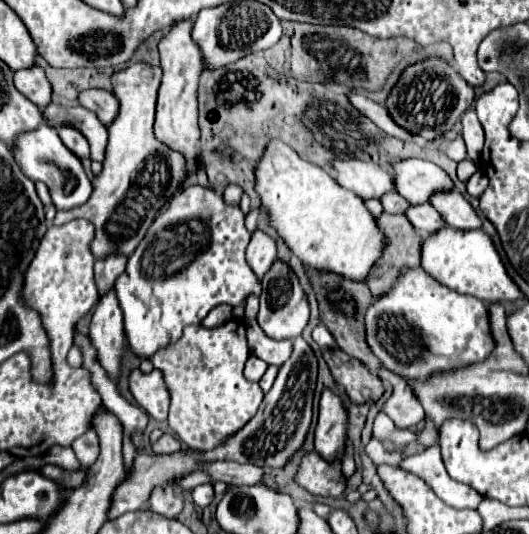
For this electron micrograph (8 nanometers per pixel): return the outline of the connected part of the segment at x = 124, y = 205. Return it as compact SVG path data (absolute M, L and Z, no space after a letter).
M132 64L112 76L114 96L120 100L120 112L108 128L110 138L102 170L92 180L92 194L88 202L72 210L58 210L54 218L54 224L66 224L76 218L86 218L94 224L94 240L90 242L94 260L104 260L110 254L130 256L144 238L158 210L172 198L186 176L186 162L182 156L154 140L152 124L160 80L161 68L148 64Z

